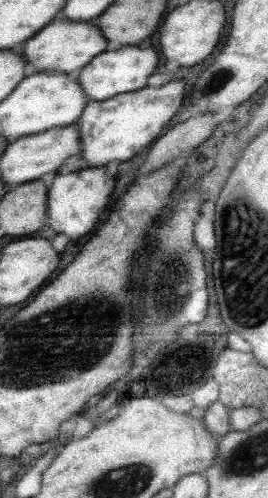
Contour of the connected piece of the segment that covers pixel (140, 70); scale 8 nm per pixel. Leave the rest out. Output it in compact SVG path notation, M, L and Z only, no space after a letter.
M121 46L118 50L105 50L96 55L82 70L77 78L89 98L103 101L123 92L132 92L148 84L148 78L156 73L160 64L161 52L154 46Z

